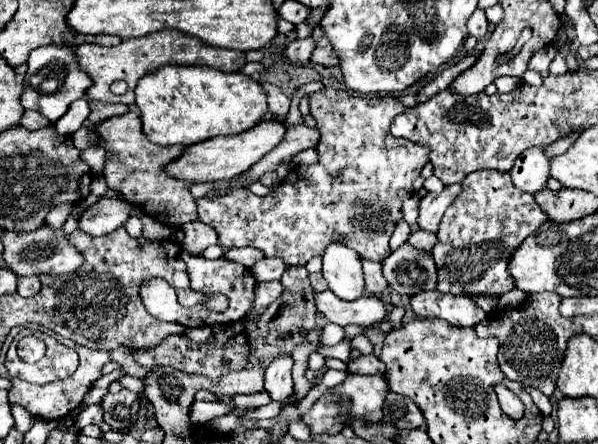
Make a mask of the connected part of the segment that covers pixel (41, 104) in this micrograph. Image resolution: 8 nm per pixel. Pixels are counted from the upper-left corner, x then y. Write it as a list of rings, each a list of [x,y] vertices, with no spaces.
[[[56,45],[40,47],[40,49],[34,49],[28,59],[22,105],[24,109],[44,113],[52,123],[56,123],[68,111],[72,101],[82,99],[86,95],[90,85],[92,85],[92,77],[80,69],[72,47],[56,47]]]

